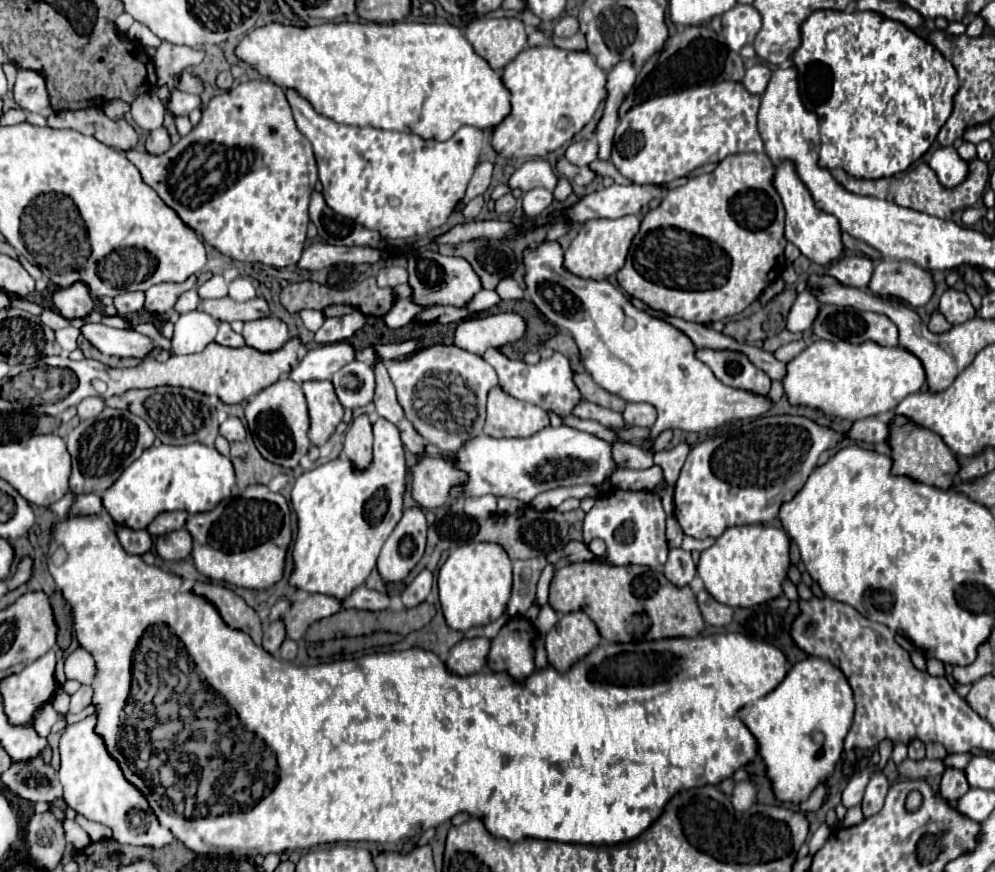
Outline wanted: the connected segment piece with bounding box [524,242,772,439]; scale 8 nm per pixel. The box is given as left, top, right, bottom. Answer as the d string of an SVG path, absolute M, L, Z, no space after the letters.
M540 242L536 250L524 252L524 264L526 264L524 282L530 294L530 300L548 320L552 320L558 328L566 328L572 334L574 342L578 344L584 370L592 376L592 380L600 388L620 396L626 403L648 402L656 406L659 419L651 427L653 439L656 439L666 428L699 432L708 428L718 428L730 420L754 418L770 410L772 406L770 398L762 398L758 394L736 390L718 382L712 370L696 358L696 348L690 342L690 338L682 334L682 330L634 308L634 304L626 298L626 294L614 288L608 280L602 280L602 282L584 280L566 272L562 268L562 260L564 260L564 254L558 242Z

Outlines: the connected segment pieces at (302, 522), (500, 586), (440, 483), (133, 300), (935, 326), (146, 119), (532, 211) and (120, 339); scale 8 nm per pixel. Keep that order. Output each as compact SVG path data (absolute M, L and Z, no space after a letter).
M376 418L372 424L374 432L374 462L366 470L354 470L348 458L340 456L314 470L304 472L292 488L292 508L298 516L298 532L292 548L294 570L288 584L308 594L326 594L332 598L346 598L354 588L362 586L376 566L382 542L390 536L390 530L402 518L402 500L406 490L406 460L400 430L386 418Z
M476 542L456 548L438 572L440 604L446 624L466 632L474 626L486 626L506 612L512 590L512 562L498 544Z
M422 456L412 468L412 498L422 508L436 508L448 502L448 492L454 482L462 482L466 474L454 470L450 462L444 458Z
M126 292L114 298L114 306L120 316L140 312L144 306L144 292Z
M934 312L934 314L932 314L932 318L930 318L928 328L930 328L934 334L940 334L940 332L948 332L948 330L952 328L952 324L948 324L948 322L946 322L946 318L942 318L942 314Z
M156 92L140 94L140 96L134 100L132 120L134 120L142 130L148 130L148 132L162 126L164 106L162 106L160 98L156 96Z
M532 188L524 194L524 214L528 218L540 216L552 204L552 192L546 188Z
M86 322L80 328L82 336L102 354L106 356L120 356L120 358L146 358L156 344L152 342L152 338L136 332L134 328L110 328L104 324L92 324Z

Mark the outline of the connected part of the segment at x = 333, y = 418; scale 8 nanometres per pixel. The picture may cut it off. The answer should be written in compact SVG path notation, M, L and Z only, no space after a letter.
M308 380L302 384L302 390L310 410L308 438L312 444L322 446L336 430L336 426L342 422L344 408L338 402L338 396L330 380Z

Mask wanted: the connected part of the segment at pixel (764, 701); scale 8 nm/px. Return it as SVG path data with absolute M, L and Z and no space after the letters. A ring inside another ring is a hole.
M824 658L796 662L770 694L738 710L738 718L756 738L758 756L766 764L766 776L776 800L790 804L808 800L812 790L834 774L844 750L844 738L852 726L852 716L852 688L844 674ZM814 732L822 734L822 742L814 742Z

